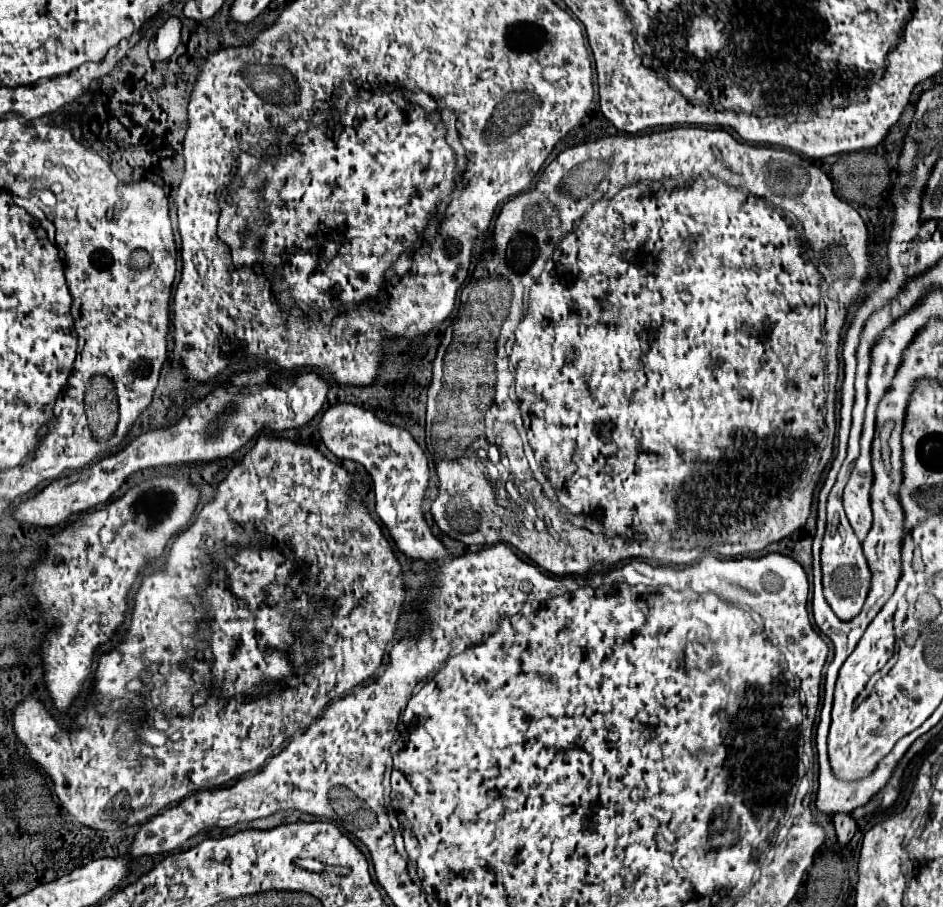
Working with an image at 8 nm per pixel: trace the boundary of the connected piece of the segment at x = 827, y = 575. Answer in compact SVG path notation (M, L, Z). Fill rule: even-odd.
M845 461L837 483L833 485L831 493L829 493L829 501L827 501L827 531L825 531L825 539L823 539L823 551L821 551L821 563L823 563L823 593L827 603L831 605L831 609L835 611L835 615L841 621L851 621L853 617L859 615L859 611L863 609L865 597L869 593L871 587L871 569L867 565L867 559L863 555L863 545L857 539L857 535L853 533L849 519L845 515L843 509L843 489L847 485L847 479L853 471L853 463Z

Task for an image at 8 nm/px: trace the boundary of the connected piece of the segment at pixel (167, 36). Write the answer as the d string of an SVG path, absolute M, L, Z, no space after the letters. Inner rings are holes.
M169 17L159 27L155 39L149 43L151 61L165 61L175 53L179 41L181 41L181 27L183 27L183 23L179 17Z

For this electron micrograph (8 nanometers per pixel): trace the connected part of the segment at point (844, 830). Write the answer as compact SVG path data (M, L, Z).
M835 813L833 817L833 825L835 825L835 831L837 831L837 839L841 845L847 845L851 841L851 837L855 835L855 819L851 813Z

